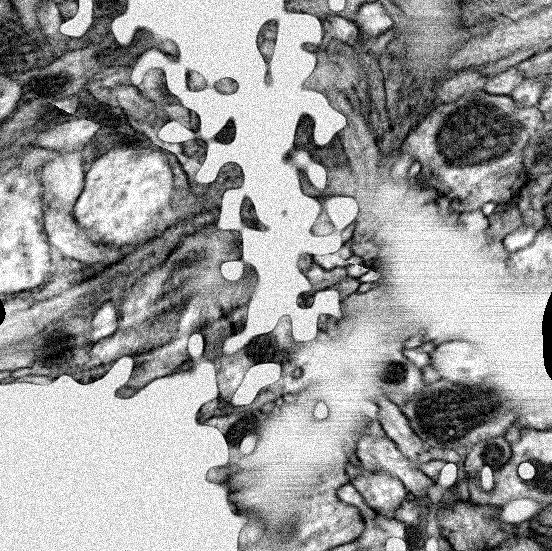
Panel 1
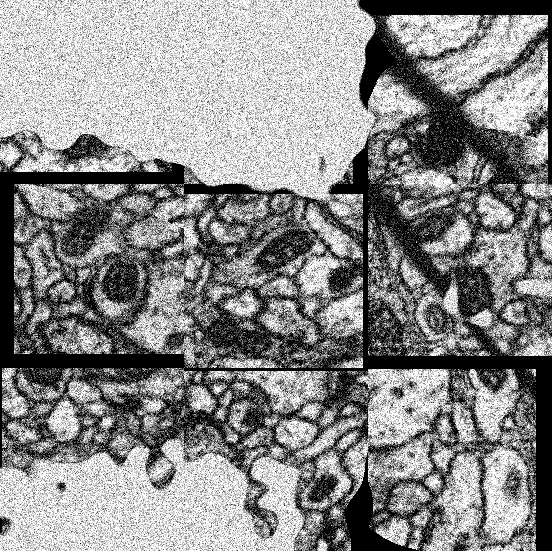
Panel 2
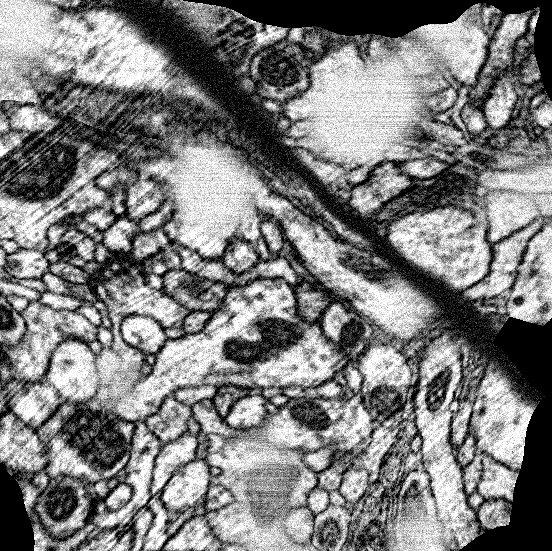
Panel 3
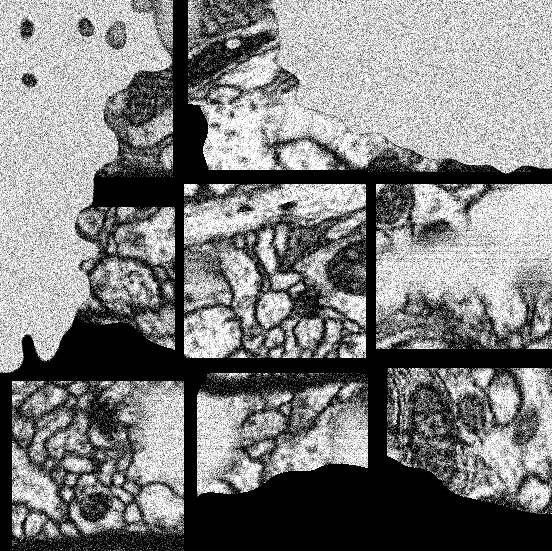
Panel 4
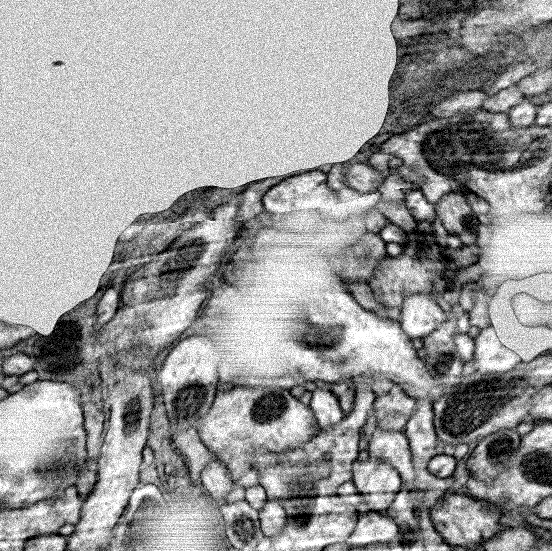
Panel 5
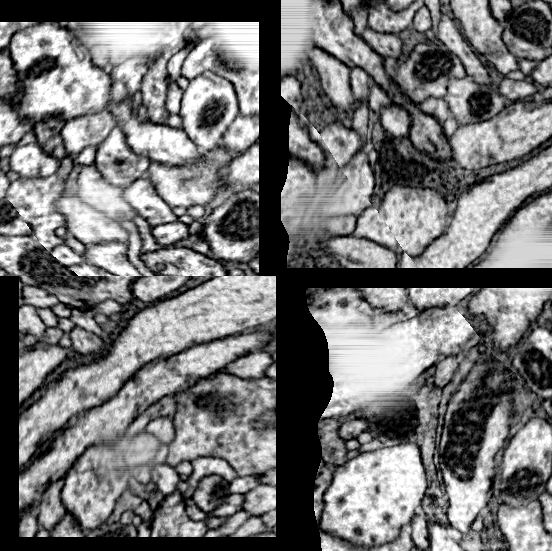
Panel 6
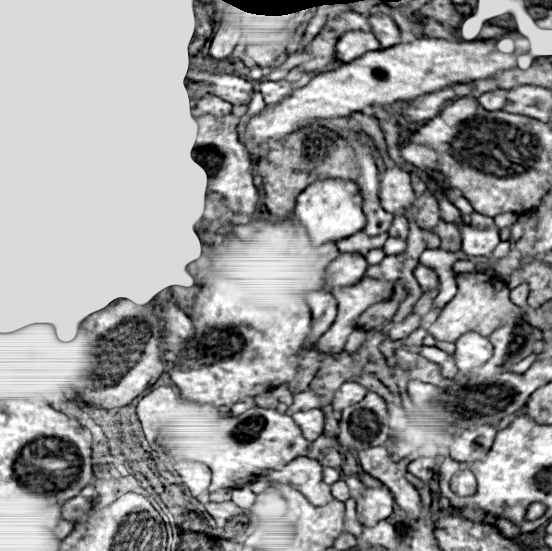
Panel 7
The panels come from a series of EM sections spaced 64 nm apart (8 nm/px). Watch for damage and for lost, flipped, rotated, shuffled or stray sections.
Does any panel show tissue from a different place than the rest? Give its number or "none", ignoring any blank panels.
none

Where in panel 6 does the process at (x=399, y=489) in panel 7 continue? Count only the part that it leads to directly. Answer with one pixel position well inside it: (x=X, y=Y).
(x=95, y=191)

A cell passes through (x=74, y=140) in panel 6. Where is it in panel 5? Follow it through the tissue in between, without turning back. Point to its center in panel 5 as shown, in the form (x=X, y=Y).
(x=381, y=387)

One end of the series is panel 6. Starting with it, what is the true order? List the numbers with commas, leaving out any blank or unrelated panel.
6, 2, 3, 5, 1, 4, 7

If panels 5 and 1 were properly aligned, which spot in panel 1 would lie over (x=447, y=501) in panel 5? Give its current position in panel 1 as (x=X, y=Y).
(x=451, y=507)

